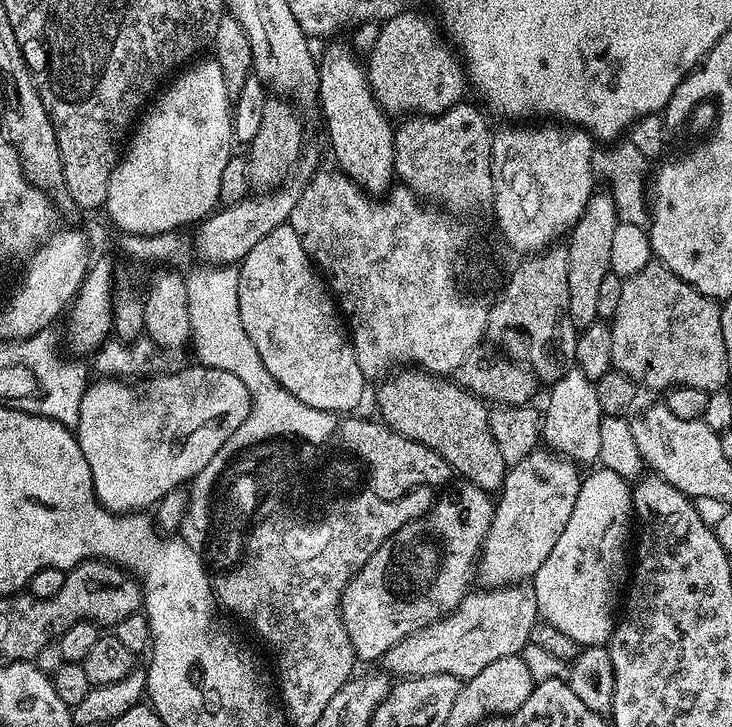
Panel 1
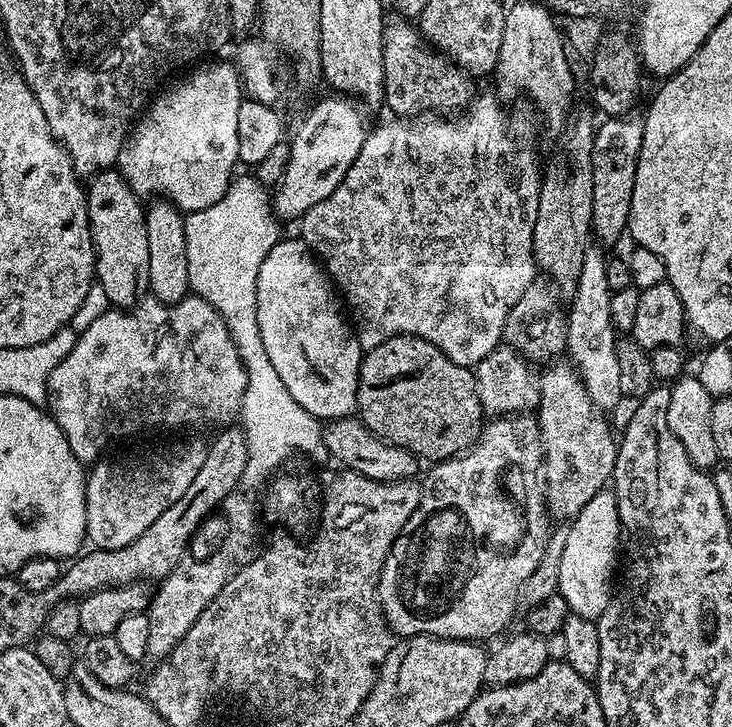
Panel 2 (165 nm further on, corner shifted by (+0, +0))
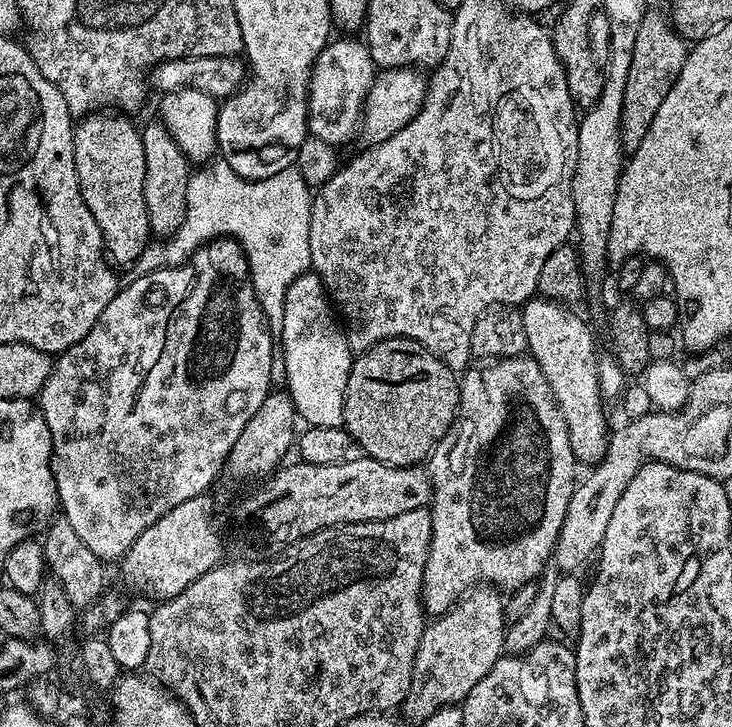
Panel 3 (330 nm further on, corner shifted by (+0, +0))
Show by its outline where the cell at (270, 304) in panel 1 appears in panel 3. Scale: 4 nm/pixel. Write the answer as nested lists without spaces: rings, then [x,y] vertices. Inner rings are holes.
[[[315,271],[303,272],[288,288],[286,306],[282,310],[278,328],[280,328],[278,352],[279,355],[280,352],[284,355],[284,380],[288,383],[286,391],[292,397],[297,417],[308,426],[344,428],[346,386],[350,378],[354,353],[352,347],[348,345],[348,333],[344,331],[337,313],[330,303],[330,297],[324,290],[324,284]]]

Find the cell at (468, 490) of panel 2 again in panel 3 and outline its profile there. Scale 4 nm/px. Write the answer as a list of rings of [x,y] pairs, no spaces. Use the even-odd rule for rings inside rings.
[[[525,354],[477,365],[459,377],[460,410],[452,428],[426,461],[432,481],[432,537],[420,602],[432,618],[449,612],[461,596],[481,582],[497,590],[533,583],[553,559],[563,518],[578,483],[578,461],[570,446],[570,434],[538,362]]]

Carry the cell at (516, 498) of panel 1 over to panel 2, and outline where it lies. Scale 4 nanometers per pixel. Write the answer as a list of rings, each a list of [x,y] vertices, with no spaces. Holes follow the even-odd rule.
[[[556,362],[543,372],[539,377],[538,419],[544,443],[544,499],[553,521],[571,522],[596,494],[609,487],[618,440],[609,421],[592,405],[590,394],[586,394],[584,383],[571,363]]]

